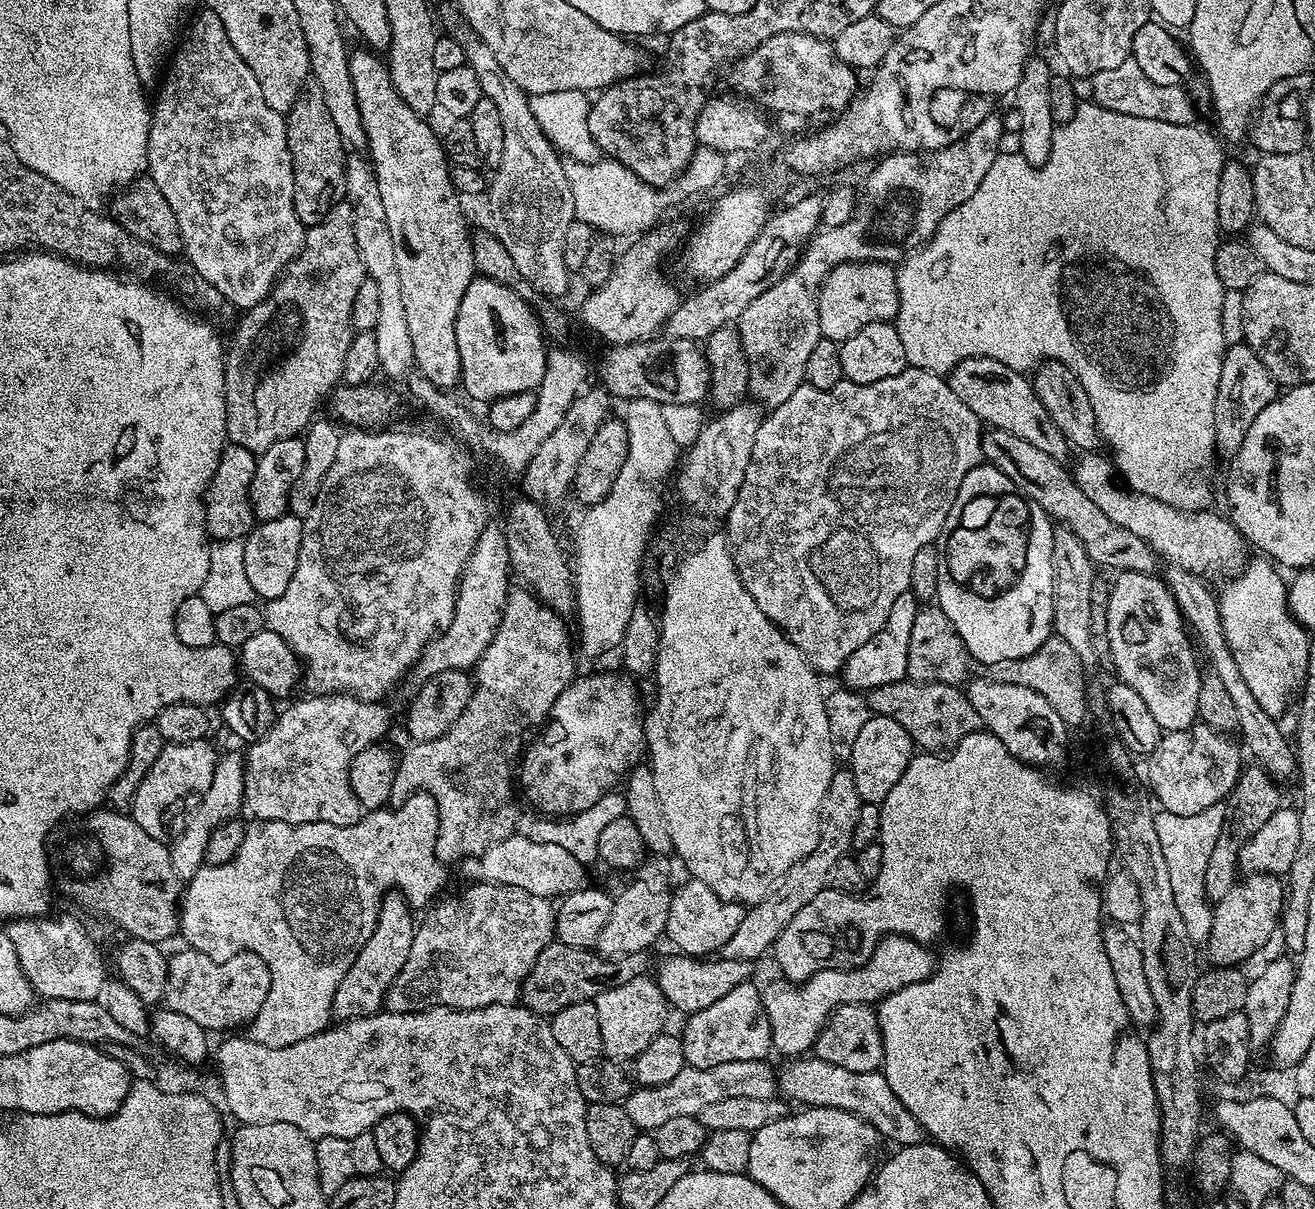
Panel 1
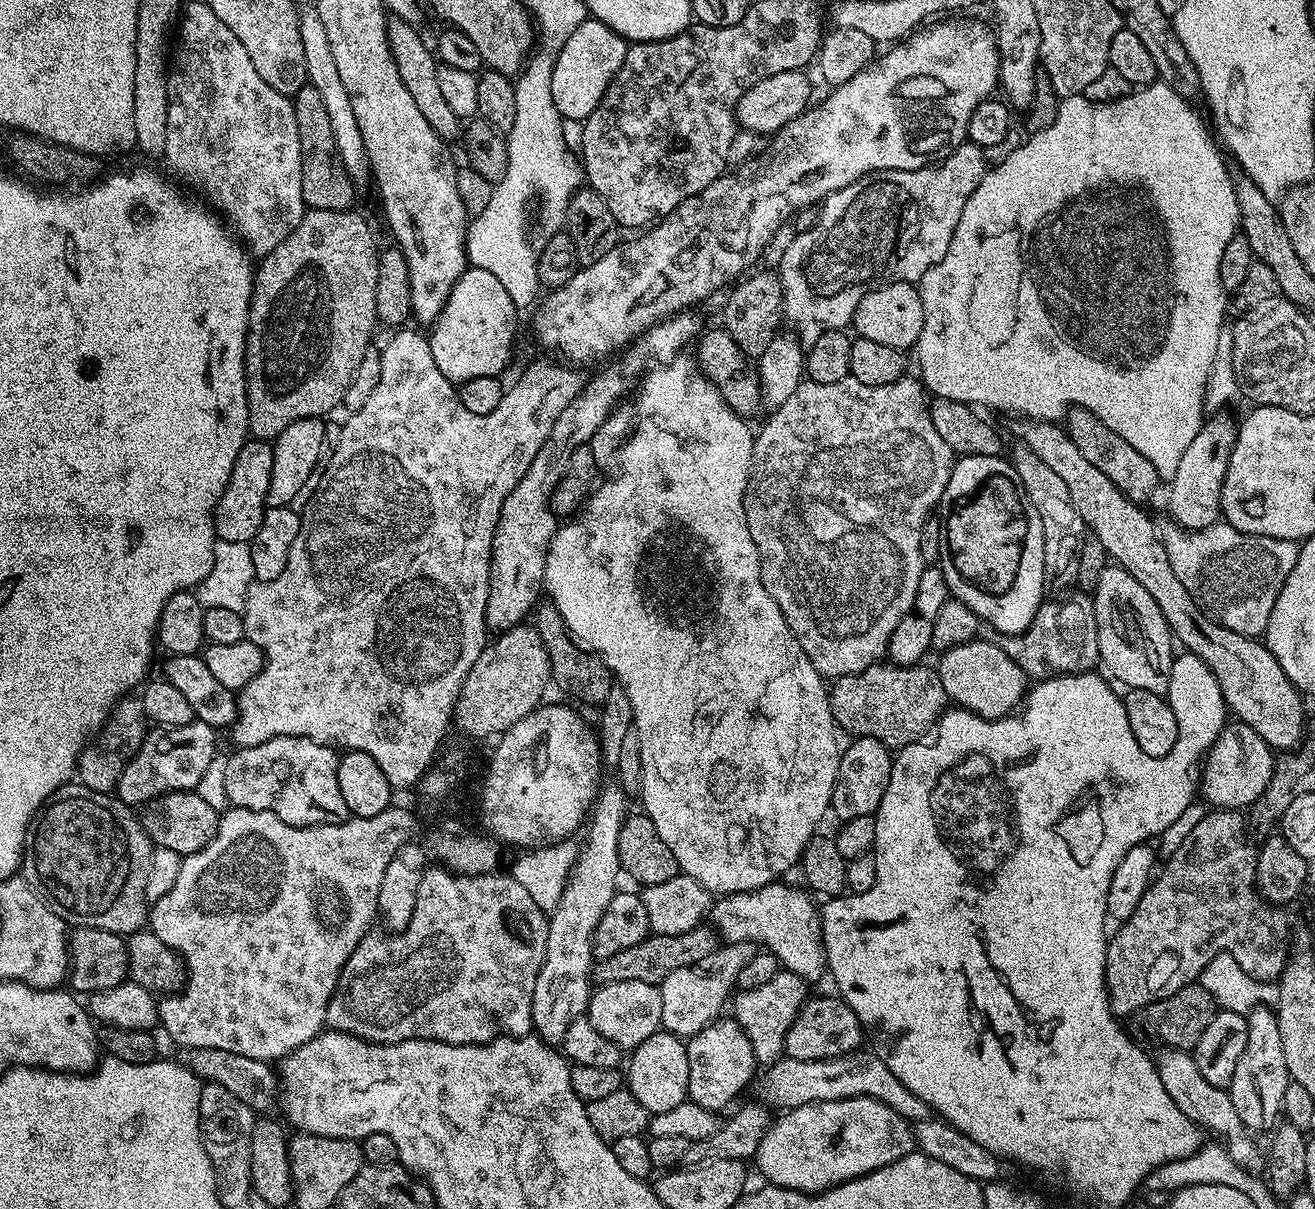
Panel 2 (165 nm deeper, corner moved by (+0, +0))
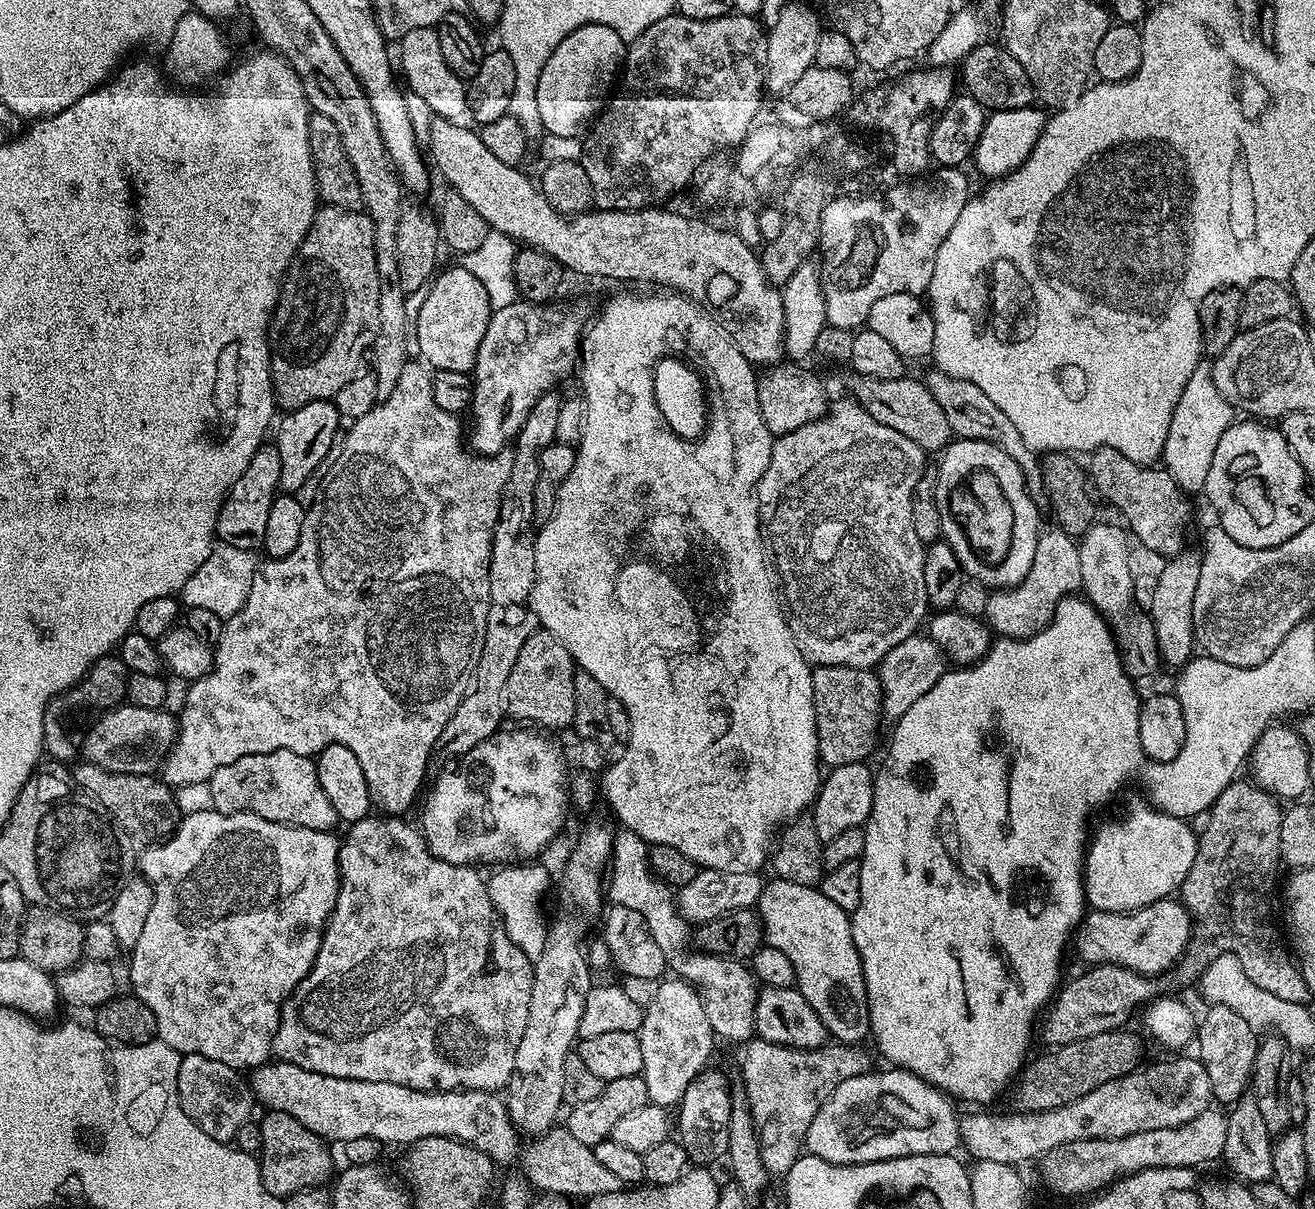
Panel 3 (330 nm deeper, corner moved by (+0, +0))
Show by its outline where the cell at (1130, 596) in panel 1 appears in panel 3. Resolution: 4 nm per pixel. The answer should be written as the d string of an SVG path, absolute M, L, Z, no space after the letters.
M1096 522L1084 536L1079 537L1082 562L1080 586L1086 599L1108 621L1120 650L1120 659L1124 661L1124 671L1133 678L1139 678L1148 676L1156 667L1161 667L1162 657L1151 619L1145 613L1143 616L1132 609L1136 584L1132 581L1132 560L1128 557L1130 536L1119 523L1117 524Z

